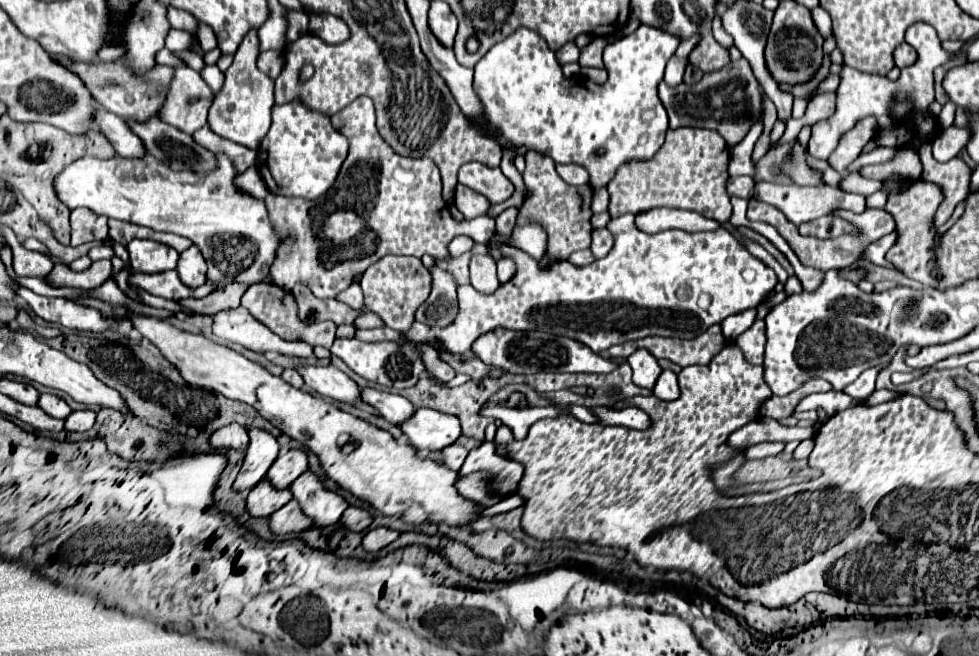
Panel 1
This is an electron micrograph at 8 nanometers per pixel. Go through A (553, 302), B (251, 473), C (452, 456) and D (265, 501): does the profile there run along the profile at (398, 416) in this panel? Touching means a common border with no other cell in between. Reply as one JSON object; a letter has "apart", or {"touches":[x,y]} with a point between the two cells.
{"A":{"touches":[387,389]},"B":"apart","C":"apart","D":"apart"}

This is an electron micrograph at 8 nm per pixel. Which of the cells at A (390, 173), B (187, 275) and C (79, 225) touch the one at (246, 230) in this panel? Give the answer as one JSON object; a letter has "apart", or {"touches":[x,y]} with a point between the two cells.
{"A":{"touches":[278,233]},"B":{"touches":[203,258]},"C":{"touches":[91,210]}}

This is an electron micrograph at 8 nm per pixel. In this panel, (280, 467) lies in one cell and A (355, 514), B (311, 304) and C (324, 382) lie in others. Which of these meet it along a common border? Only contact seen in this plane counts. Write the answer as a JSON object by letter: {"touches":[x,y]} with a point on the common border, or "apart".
{"A":"apart","B":"apart","C":"apart"}

